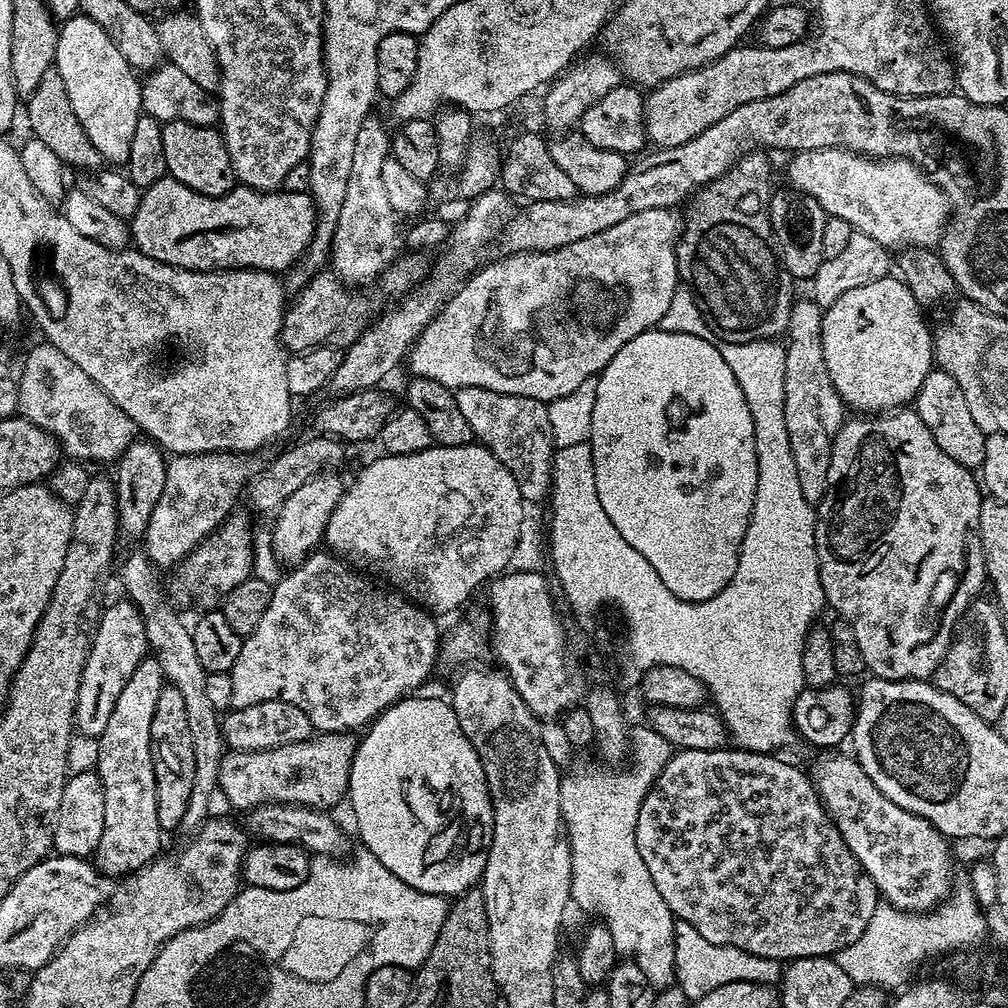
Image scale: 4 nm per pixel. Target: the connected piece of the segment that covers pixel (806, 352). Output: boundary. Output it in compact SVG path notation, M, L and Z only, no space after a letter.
M811 298L797 299L792 305L786 333L786 378L784 379L784 417L786 434L790 434L790 450L794 450L794 466L798 466L798 482L806 502L819 505L826 494L826 474L830 470L832 443L846 419L846 405L830 382L826 357L822 354L822 318L824 313Z

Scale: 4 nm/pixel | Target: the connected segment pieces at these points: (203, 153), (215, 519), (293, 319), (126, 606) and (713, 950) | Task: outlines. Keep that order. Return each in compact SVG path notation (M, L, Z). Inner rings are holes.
M169 120L162 127L162 147L166 153L167 175L190 186L203 196L224 196L237 187L236 171L224 145L223 135L215 127L194 126L190 122Z
M207 452L206 454L186 454L185 456L172 456L168 460L168 469L166 470L166 486L162 486L162 498L158 498L158 506L154 506L154 514L150 514L150 522L146 526L142 537L142 543L145 544L143 547L146 549L146 555L149 560L152 561L153 565L159 566L161 569L171 569L173 566L180 563L185 556L193 551L205 539L213 532L216 528L219 528L221 523L228 519L230 513L233 511L232 508L236 504L236 495L245 491L246 485L249 480L252 479L253 475L260 471L262 464L261 461L256 461L257 457L252 454L241 454L239 452Z
M320 270L313 276L316 277L297 294L296 301L285 307L280 343L289 353L305 352L311 348L346 350L373 319L372 304L360 293L363 291L345 286L331 271Z
M123 599L110 605L105 612L103 609L94 624L92 645L88 647L76 699L74 728L79 735L81 732L84 736L99 738L102 730L106 730L106 722L110 722L110 714L114 714L114 702L118 702L118 694L122 694L126 682L130 682L130 674L138 670L150 652L148 632L144 628L139 607L131 599Z
M681 920L676 922L674 962L676 963L675 987L682 989L692 1002L710 994L710 990L718 990L718 986L730 986L730 982L754 982L776 986L782 979L781 961L758 958L758 954L750 954L734 946L706 942L706 938L702 938L702 934L694 930L694 926Z

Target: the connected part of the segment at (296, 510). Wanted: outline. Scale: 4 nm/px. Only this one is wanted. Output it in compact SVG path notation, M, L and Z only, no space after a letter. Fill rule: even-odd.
M329 470L319 472L314 478L310 478L275 513L276 526L271 527L273 550L276 559L281 565L295 566L308 559L313 552L321 547L324 539L324 531L330 522L330 514L338 506L338 502L344 497L345 481L340 481L339 471Z

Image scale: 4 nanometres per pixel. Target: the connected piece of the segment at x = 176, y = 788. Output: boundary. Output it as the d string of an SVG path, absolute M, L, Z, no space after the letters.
M165 686L158 694L158 710L154 710L154 722L150 722L152 761L156 775L156 797L158 798L158 822L161 829L180 828L182 814L186 814L186 802L190 802L190 790L194 790L194 745L190 742L190 725L186 718L186 702L182 702L181 691Z

